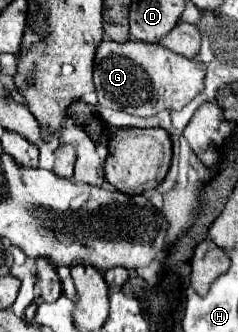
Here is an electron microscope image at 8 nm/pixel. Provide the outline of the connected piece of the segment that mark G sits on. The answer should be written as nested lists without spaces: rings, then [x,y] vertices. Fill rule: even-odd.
[[[105,38],[95,54],[93,82],[101,106],[149,118],[161,110],[183,110],[183,106],[187,106],[195,94],[203,92],[205,74],[207,66],[175,54],[161,44],[133,40],[119,44]]]

